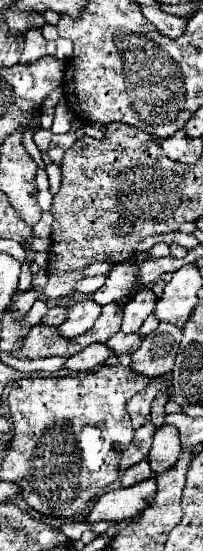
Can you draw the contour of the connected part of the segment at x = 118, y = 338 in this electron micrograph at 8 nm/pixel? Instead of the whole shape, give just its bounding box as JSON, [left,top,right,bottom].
[106,331,142,355]

